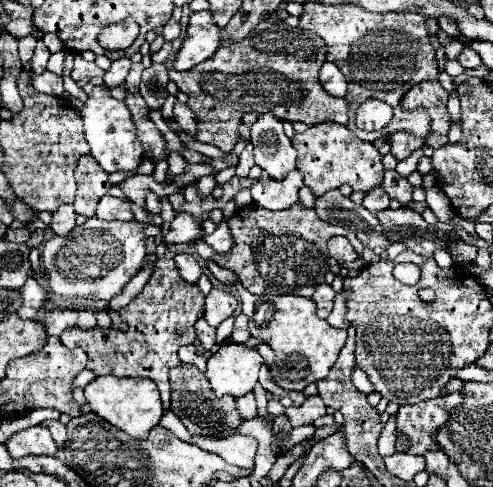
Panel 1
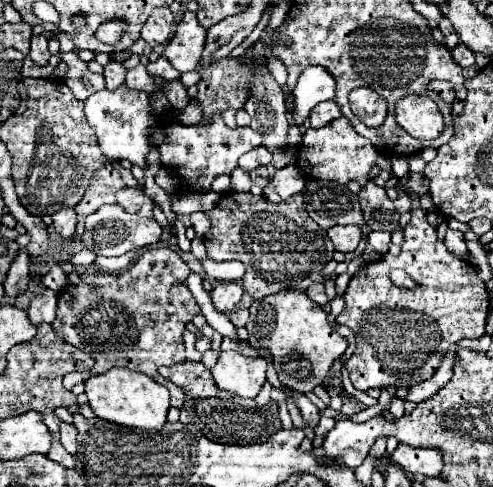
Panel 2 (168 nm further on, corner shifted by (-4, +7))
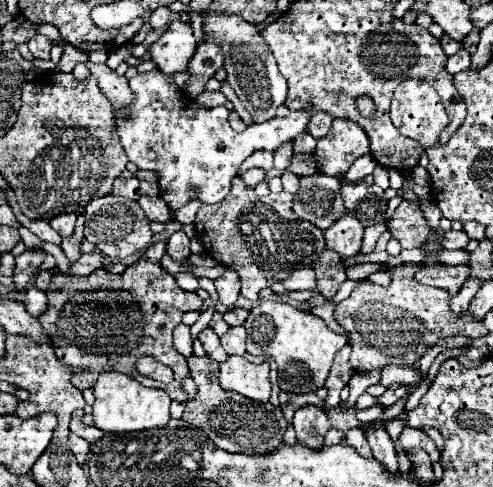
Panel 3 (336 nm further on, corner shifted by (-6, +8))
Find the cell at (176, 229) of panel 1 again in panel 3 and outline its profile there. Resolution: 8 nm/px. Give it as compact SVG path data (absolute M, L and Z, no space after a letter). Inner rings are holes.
M102 196L88 202L84 210L84 236L92 242L104 256L114 260L124 260L132 254L144 252L152 244L150 220L144 216L144 210L136 200L128 200L124 196Z

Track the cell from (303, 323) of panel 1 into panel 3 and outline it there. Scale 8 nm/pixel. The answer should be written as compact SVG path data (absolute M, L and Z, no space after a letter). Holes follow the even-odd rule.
M262 300L246 318L244 328L248 334L246 352L274 360L278 368L280 390L292 394L316 392L322 388L334 362L334 354L348 344L348 338L332 332L322 318L274 300Z

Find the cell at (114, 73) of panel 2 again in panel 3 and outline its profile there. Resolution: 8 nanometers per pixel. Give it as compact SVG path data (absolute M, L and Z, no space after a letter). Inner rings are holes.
M86 62L86 66L88 66L90 74L94 74L98 78L100 92L110 100L114 118L116 118L116 108L124 108L124 104L128 104L128 100L132 100L132 90L128 86L128 80L124 76L118 76L106 64Z

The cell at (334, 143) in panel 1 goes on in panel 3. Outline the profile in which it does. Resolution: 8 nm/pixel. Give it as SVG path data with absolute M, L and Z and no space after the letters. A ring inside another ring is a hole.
M334 118L330 132L318 140L314 152L318 170L328 176L348 172L352 162L364 154L370 154L368 136L358 124L342 118Z

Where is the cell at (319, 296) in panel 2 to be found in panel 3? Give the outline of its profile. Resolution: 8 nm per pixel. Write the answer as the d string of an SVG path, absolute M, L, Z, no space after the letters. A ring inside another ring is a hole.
M298 268L296 272L292 272L292 276L284 280L284 288L288 290L312 290L314 284L316 284L316 278L312 268Z

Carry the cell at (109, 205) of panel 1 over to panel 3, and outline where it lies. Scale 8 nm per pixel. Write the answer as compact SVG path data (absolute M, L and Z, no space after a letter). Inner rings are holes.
M140 196L138 204L144 208L146 216L152 220L152 222L170 222L172 220L172 212L168 208L168 204L164 204L164 200L160 198L150 198L150 196Z

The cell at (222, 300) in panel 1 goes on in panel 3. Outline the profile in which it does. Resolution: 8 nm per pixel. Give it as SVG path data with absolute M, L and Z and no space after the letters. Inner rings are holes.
M226 270L222 276L214 280L218 300L224 306L232 306L240 298L240 276L236 270Z

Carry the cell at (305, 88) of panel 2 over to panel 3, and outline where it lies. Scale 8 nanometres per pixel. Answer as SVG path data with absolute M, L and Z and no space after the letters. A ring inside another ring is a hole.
M152 70L146 74L138 74L130 80L130 88L136 94L136 100L132 104L130 116L124 120L116 120L116 130L122 140L124 152L130 162L134 162L140 170L154 170L158 174L158 186L160 186L160 198L172 208L178 210L188 202L190 186L196 186L198 200L202 204L216 204L224 200L230 192L230 182L238 174L240 164L256 150L276 150L282 142L294 140L298 134L306 130L310 112L290 112L286 118L272 118L264 124L252 124L244 132L234 132L228 124L228 110L224 106L218 108L202 108L194 100L188 100L180 90L176 90L176 84L170 76L162 74L160 70Z

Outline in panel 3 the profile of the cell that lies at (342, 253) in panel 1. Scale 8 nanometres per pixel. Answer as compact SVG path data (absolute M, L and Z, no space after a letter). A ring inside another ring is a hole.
M350 214L336 220L324 232L326 246L340 252L342 256L354 256L362 246L362 236L364 236L364 226L356 216Z

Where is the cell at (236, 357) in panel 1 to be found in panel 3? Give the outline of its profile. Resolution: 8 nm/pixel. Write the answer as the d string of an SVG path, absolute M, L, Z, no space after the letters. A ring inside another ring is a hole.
M230 356L220 364L220 386L238 392L256 402L270 398L270 366L268 362L252 364L244 356Z

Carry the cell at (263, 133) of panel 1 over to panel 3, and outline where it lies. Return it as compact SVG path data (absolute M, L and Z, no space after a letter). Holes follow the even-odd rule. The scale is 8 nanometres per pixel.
M206 12L202 14L202 30L208 40L216 40L220 48L224 48L224 68L228 72L226 82L234 88L248 110L278 110L278 106L284 104L286 80L278 72L272 50L264 44L264 38L254 24L240 20L240 16Z

